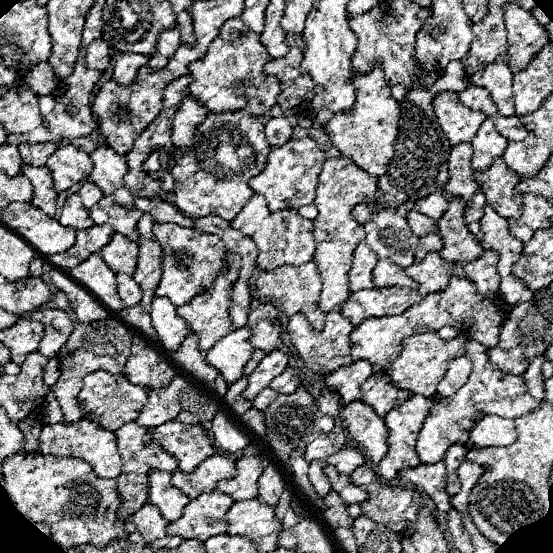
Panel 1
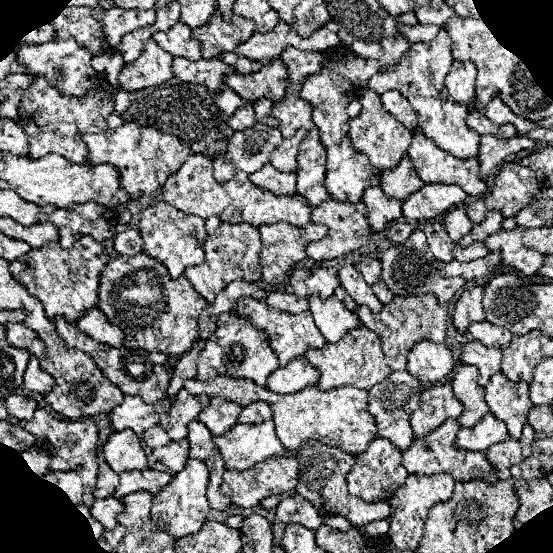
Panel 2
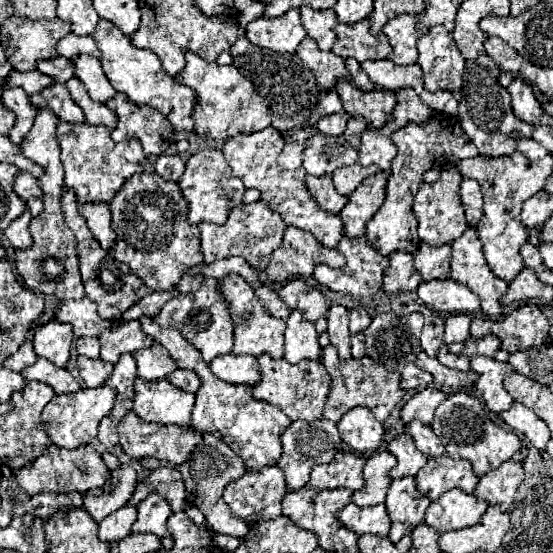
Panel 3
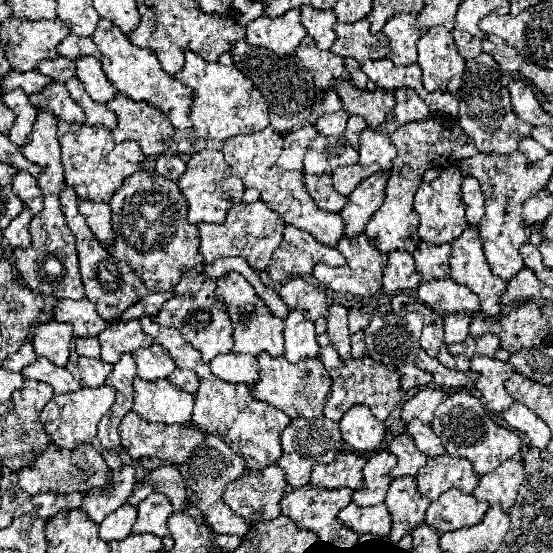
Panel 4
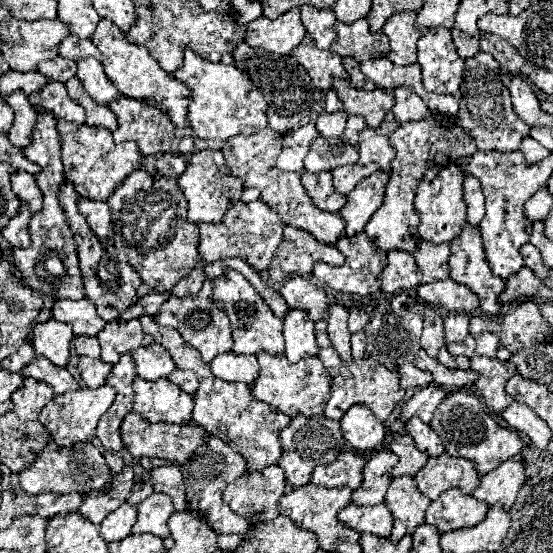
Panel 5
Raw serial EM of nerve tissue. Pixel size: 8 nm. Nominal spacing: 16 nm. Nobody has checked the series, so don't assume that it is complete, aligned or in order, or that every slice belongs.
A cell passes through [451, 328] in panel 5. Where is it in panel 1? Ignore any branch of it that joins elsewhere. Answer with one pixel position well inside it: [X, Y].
[348, 460]

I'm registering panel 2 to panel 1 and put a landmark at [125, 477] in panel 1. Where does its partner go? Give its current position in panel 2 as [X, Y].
[456, 471]

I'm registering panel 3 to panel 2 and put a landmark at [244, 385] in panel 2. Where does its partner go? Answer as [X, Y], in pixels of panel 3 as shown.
[191, 351]

